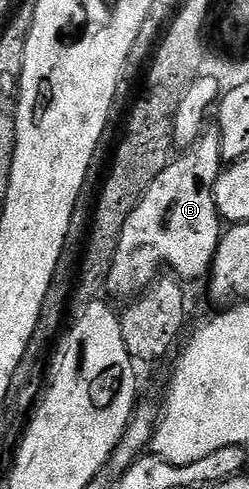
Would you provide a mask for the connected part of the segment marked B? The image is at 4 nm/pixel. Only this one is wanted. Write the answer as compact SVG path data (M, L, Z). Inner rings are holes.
M211 125L190 147L168 162L125 221L109 271L110 296L138 297L160 276L163 267L169 267L183 281L204 278L210 272L223 234L223 221L215 203L216 180L222 170L220 133Z

